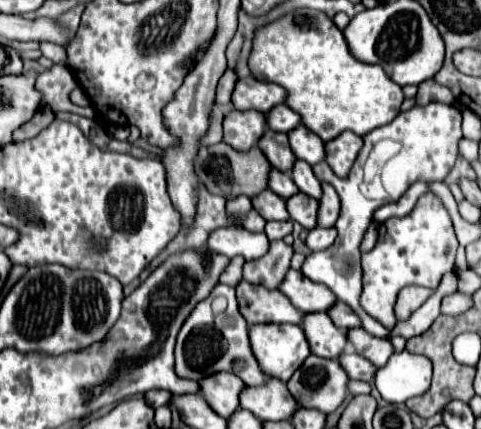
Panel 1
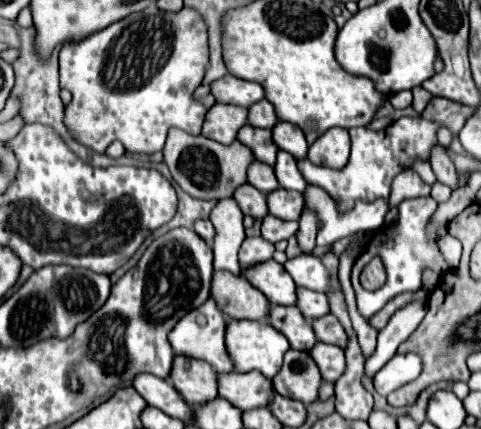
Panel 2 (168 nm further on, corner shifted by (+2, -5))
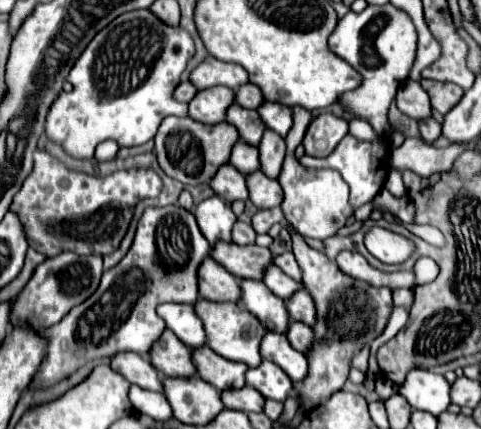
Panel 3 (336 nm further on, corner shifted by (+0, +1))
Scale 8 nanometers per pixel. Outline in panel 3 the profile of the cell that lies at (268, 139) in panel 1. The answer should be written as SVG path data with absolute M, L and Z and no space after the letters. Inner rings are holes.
M237 104L229 106L229 110L225 114L225 120L237 128L241 140L245 140L245 142L249 142L253 146L259 144L259 140L261 140L261 136L265 132L265 124L261 122L259 114L255 110L245 110L245 108L237 106Z

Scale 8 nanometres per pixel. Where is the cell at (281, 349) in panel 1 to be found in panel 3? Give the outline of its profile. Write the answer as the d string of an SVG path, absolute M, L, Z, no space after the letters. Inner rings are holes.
M197 300L195 306L197 316L201 318L203 326L205 326L205 334L209 334L209 348L233 362L243 362L247 366L259 366L261 362L261 354L259 354L259 342L261 336L265 334L265 328L261 326L261 322L245 312L243 308L239 308L235 302L205 302L205 300Z

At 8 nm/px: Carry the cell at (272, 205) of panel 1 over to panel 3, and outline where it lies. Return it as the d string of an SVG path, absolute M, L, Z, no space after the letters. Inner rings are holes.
M229 164L221 166L221 170L217 170L217 174L213 176L213 182L209 182L209 186L217 196L225 198L227 202L247 200L245 178L241 172L233 170L233 166L229 166Z

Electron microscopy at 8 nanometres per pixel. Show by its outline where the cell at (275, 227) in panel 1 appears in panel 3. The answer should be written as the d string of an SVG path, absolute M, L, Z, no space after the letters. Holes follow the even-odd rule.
M269 208L269 210L259 210L253 220L251 220L251 226L257 234L265 234L273 224L277 224L281 220L281 212L279 208Z

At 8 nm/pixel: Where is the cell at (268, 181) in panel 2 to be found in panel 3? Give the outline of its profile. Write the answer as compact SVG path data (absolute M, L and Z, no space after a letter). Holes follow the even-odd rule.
M237 140L237 146L233 146L233 154L229 156L229 164L233 164L241 174L251 174L259 170L259 152L255 146Z

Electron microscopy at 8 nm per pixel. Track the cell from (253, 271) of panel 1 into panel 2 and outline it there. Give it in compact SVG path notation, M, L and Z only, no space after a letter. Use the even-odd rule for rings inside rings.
M247 238L239 250L239 264L243 270L271 260L275 254L275 244L263 238Z

